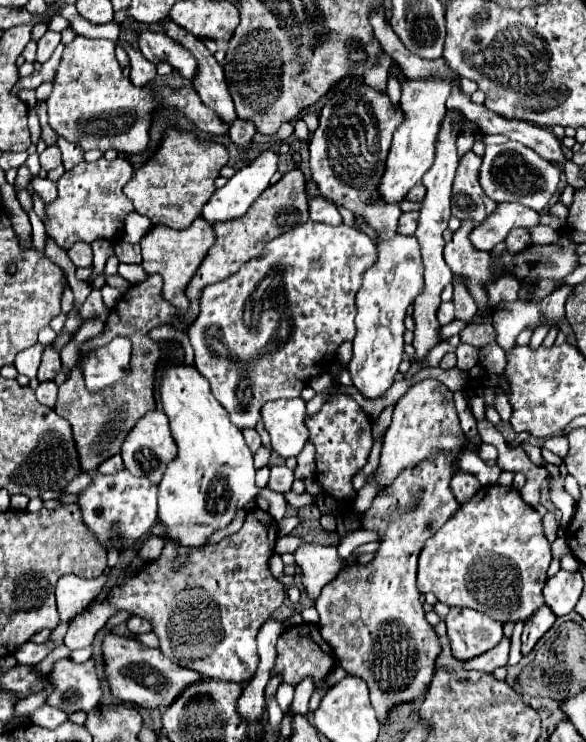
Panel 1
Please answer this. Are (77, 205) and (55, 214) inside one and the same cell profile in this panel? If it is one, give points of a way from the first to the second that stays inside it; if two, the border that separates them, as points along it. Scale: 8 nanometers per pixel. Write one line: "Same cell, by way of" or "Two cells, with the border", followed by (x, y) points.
Same cell, by way of (66, 204)

